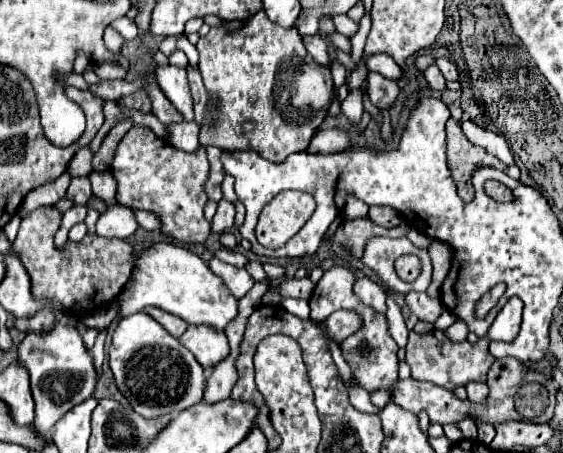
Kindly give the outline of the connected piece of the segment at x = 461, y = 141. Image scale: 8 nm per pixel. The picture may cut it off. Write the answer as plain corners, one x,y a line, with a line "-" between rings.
455,119
447,121
447,159
449,159
449,171
457,183
459,197
467,203
473,197
471,171
475,171
479,167
501,169
509,177
519,179
519,169
515,165
509,167
509,165
501,163
497,157
493,157
491,153
487,153
485,149
471,145

